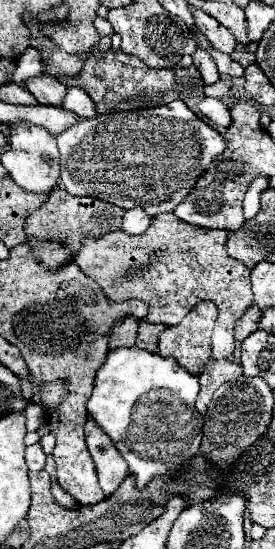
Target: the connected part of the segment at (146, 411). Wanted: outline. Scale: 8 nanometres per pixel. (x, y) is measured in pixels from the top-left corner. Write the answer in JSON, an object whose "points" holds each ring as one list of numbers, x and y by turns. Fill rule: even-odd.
{"points":[[117,348,109,352,107,362,97,372,93,396,87,402,87,410,91,418,103,428,103,432,113,440,121,456,127,460,129,474,135,476,135,488,145,488,155,476,177,474,183,466,187,466,187,460,193,460,199,452,203,418,195,410,197,394,197,376,189,374,171,358,163,358,139,348]]}

